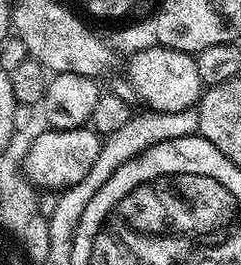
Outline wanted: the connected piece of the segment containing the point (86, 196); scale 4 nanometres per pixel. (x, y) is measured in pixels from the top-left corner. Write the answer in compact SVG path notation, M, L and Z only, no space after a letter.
M195 108L181 112L161 112L148 109L146 113L132 113L129 124L123 125L118 132L106 135L102 139L99 156L93 162L93 168L89 168L85 180L66 187L62 191L66 198L71 198L71 224L73 224L73 220L78 222L81 220L81 212L85 212L85 204L89 204L89 200L93 200L93 196L99 191L101 184L105 184L105 180L109 180L109 176L113 176L113 172L117 172L117 168L121 168L121 164L125 164L130 158L135 158L153 144L184 138L196 133L199 128L199 112Z

